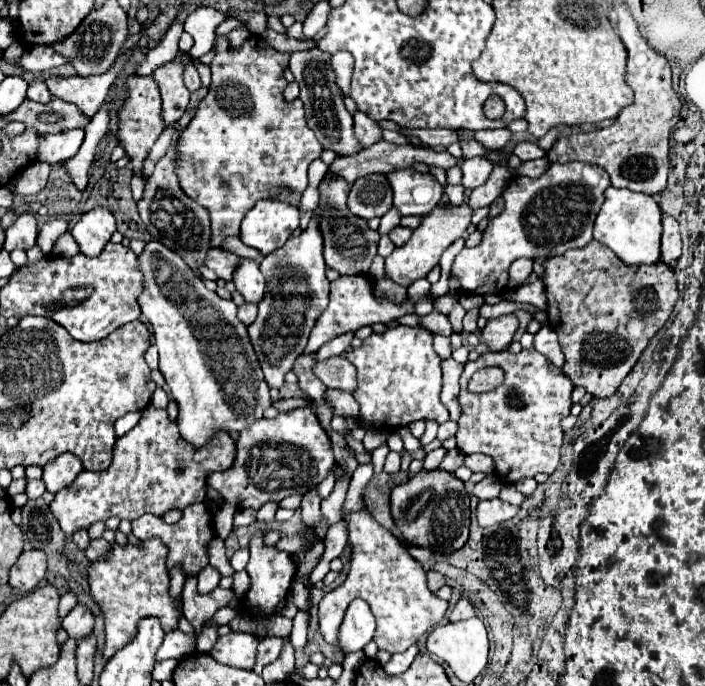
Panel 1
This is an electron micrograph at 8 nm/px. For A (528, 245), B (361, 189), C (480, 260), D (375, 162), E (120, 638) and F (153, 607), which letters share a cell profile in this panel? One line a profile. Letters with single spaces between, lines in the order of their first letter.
A C
B
D
E F

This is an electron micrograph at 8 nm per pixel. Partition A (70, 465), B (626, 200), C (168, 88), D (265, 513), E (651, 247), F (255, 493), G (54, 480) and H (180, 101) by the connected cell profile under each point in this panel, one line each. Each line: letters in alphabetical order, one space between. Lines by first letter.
A G
B E
C H
D
F

